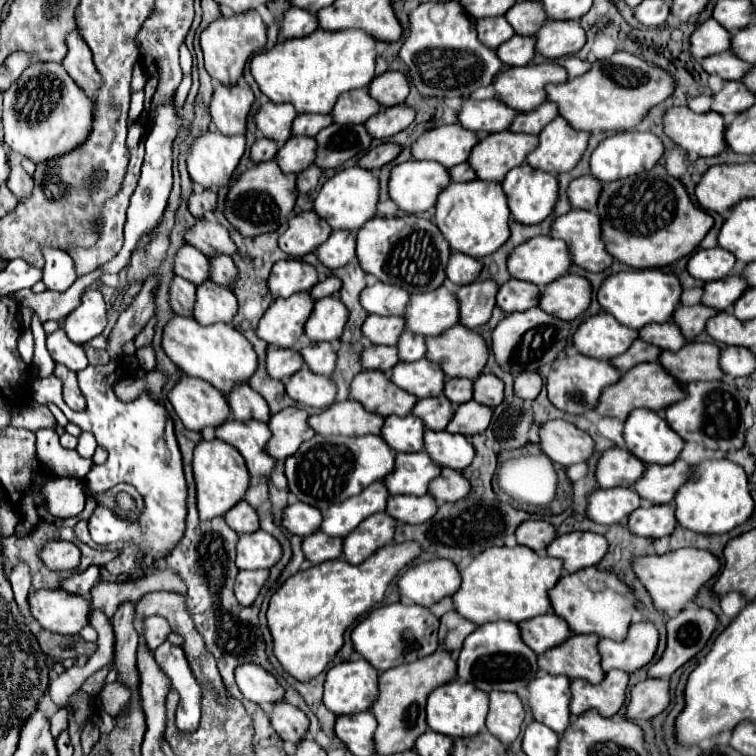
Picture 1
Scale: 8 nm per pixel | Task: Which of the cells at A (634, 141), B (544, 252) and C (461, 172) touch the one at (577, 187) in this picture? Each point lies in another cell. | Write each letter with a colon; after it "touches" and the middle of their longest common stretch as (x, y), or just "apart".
A: touches (595, 178)
B: apart
C: apart

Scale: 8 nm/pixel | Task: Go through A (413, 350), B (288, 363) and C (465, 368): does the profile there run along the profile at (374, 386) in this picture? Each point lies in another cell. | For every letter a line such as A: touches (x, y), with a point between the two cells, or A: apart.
A: apart
B: apart
C: apart

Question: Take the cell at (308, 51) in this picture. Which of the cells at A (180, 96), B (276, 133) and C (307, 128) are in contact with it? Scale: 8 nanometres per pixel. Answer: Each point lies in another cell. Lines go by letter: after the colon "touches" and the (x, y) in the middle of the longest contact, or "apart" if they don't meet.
A: apart
B: touches (285, 103)
C: touches (314, 113)

